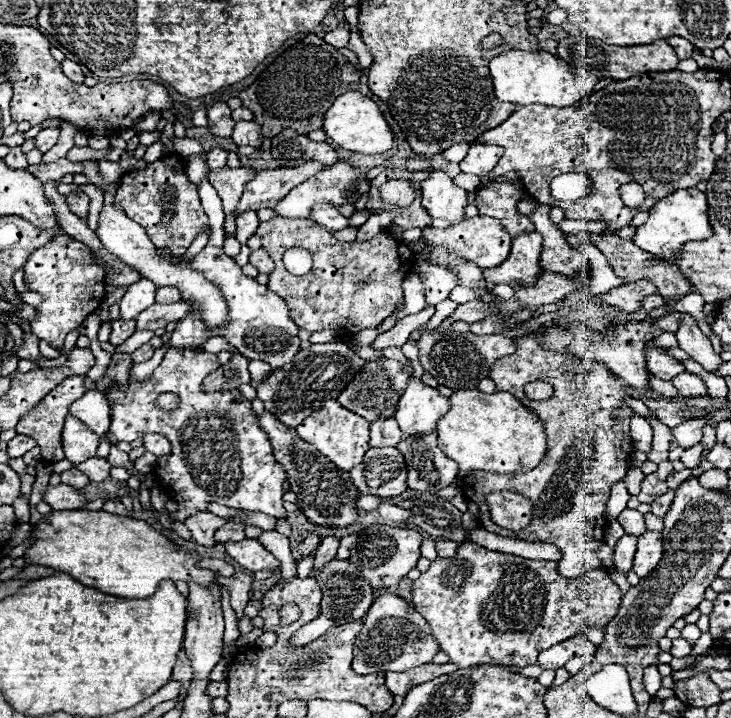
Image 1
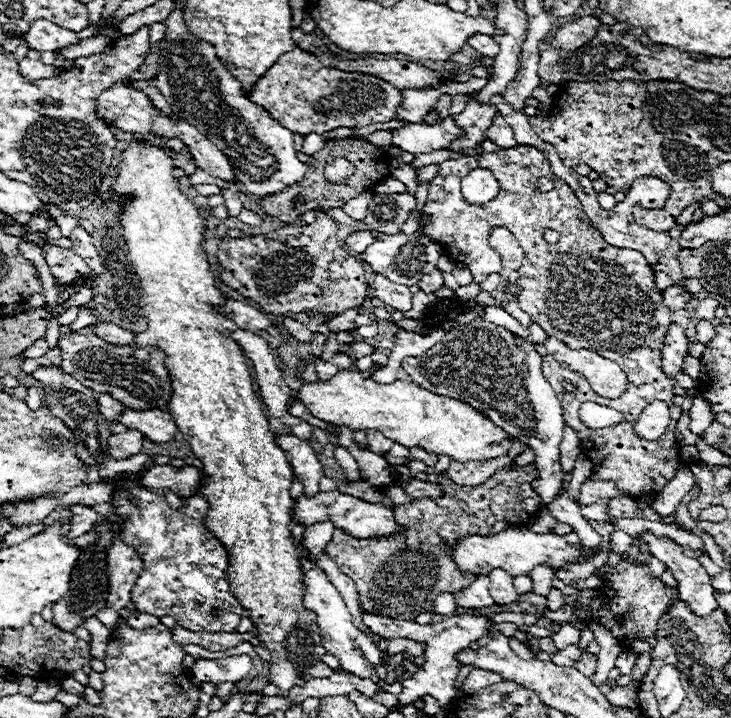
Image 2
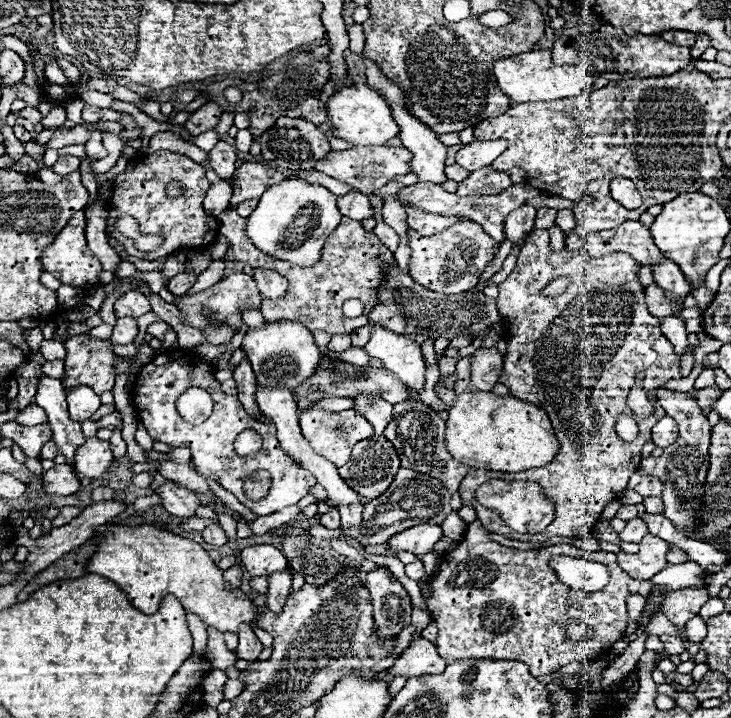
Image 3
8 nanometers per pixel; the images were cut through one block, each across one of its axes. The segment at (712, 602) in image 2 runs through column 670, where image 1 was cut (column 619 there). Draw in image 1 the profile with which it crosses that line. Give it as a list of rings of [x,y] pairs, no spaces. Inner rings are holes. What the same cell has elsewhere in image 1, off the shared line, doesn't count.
[[[624,534],[616,548],[614,548],[614,568],[620,574],[628,574],[632,568],[632,560],[634,560],[634,550],[636,550],[636,538],[630,534]]]

